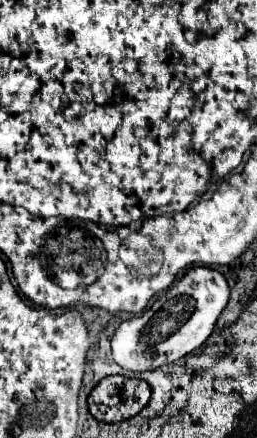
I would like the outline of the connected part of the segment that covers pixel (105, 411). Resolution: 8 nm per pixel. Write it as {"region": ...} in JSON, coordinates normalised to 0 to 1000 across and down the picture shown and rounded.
{"region":[[[412,858],[342,904],[342,936],[381,963],[475,963],[529,950],[584,913],[560,868]]]}

